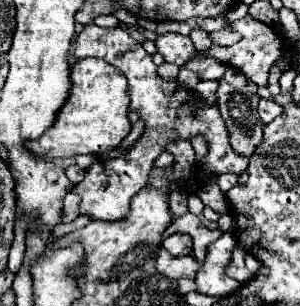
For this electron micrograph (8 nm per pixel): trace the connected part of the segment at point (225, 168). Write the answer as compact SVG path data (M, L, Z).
M89 23L77 35L73 55L77 59L97 57L117 67L129 81L129 89L127 89L131 99L129 111L139 113L141 121L145 121L143 135L135 141L135 145L127 153L115 159L93 163L85 171L85 179L73 187L73 193L81 197L81 205L79 205L81 215L87 215L91 219L111 219L111 221L125 215L131 209L131 197L135 197L147 185L155 159L165 151L165 147L171 141L177 141L177 139L193 139L201 135L207 141L209 151L199 163L197 171L193 173L195 179L209 177L209 175L223 175L231 171L241 175L247 169L249 159L233 151L229 143L229 131L219 113L217 103L205 105L193 91L185 89L179 81L167 81L159 77L157 65L151 61L151 55L125 29L121 27L103 29Z

